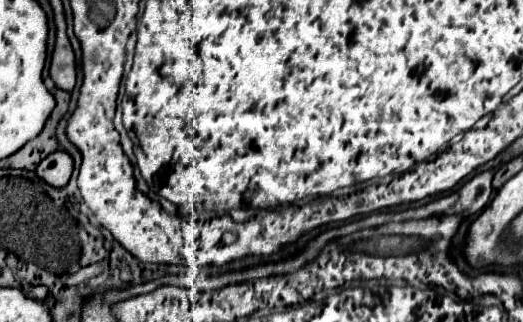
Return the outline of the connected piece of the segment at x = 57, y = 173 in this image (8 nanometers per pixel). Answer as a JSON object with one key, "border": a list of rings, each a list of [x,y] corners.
{"border":[[[63,151],[51,153],[35,169],[37,177],[49,183],[51,187],[65,187],[71,177],[71,171],[73,171],[73,159]]]}

